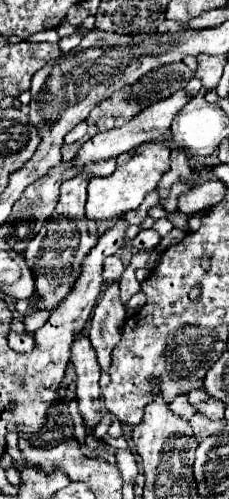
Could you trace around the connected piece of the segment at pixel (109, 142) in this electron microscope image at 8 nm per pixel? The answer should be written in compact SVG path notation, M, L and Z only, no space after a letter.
M178 91L158 103L154 103L152 107L146 107L144 111L140 111L140 115L136 115L136 119L132 119L130 123L126 123L124 127L118 127L118 129L110 129L110 131L102 131L98 135L94 135L92 139L88 139L80 151L76 153L76 157L72 159L72 171L82 171L86 163L96 163L100 159L110 159L110 157L118 157L120 153L126 153L134 147L140 147L144 143L150 143L150 141L156 141L160 135L164 135L172 123L172 119L176 117L176 113L184 107L184 103L188 103L190 95L186 91Z

